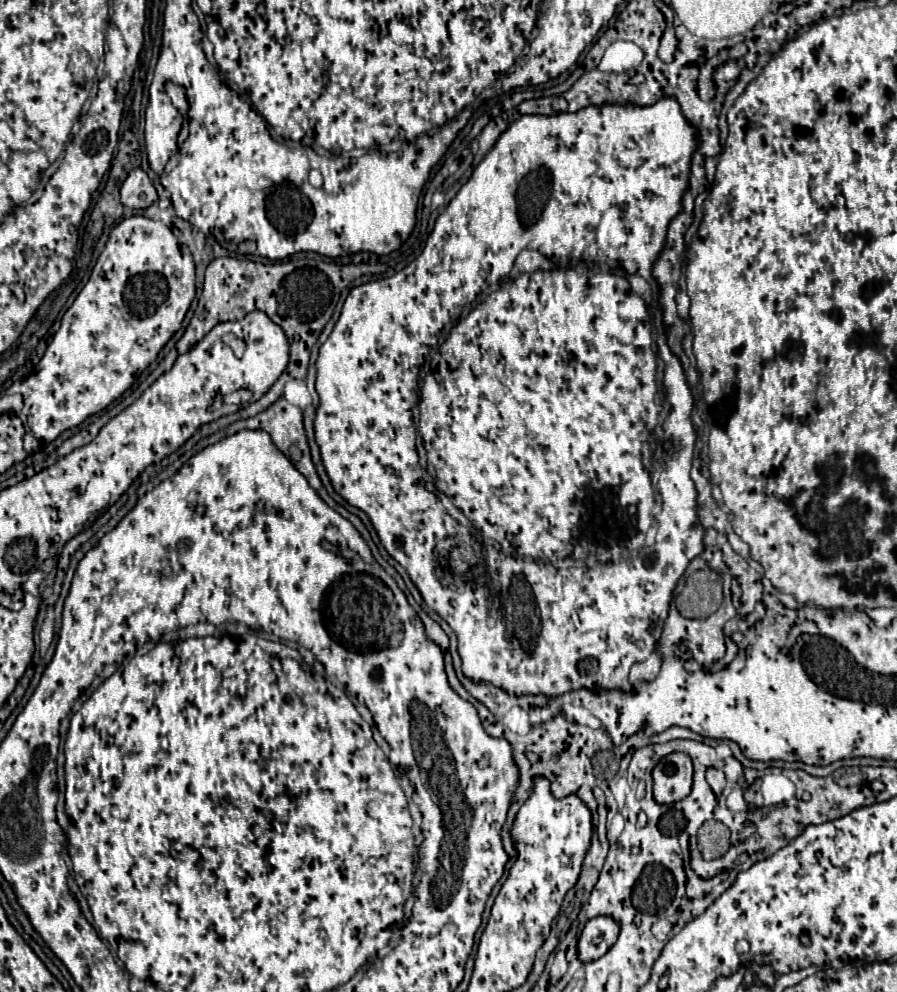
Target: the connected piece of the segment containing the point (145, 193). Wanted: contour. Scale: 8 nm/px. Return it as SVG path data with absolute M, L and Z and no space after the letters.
M134 168L120 188L120 202L130 210L144 210L156 200L158 200L158 194L148 174L140 168Z

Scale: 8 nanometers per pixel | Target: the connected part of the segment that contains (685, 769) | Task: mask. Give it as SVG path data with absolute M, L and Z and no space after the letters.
M684 752L664 756L652 770L654 800L658 804L674 804L684 800L692 788L692 762Z

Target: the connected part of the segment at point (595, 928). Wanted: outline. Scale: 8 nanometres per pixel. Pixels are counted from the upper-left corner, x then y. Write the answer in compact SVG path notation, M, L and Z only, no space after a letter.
M596 916L588 920L578 940L578 956L582 962L604 956L616 942L620 932L618 922L612 916Z

